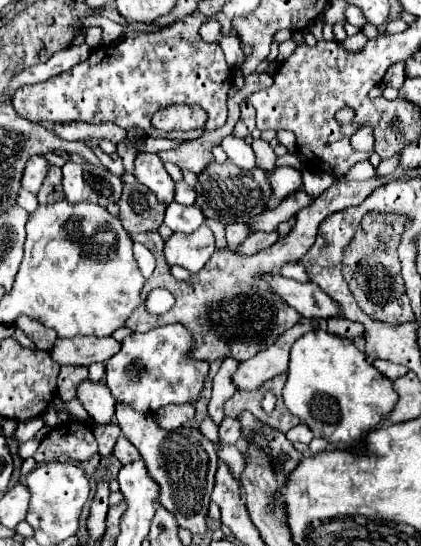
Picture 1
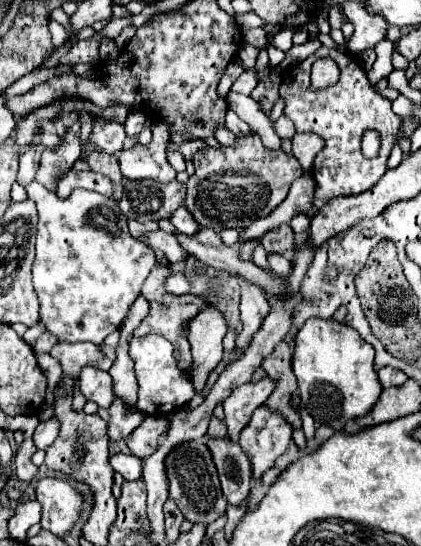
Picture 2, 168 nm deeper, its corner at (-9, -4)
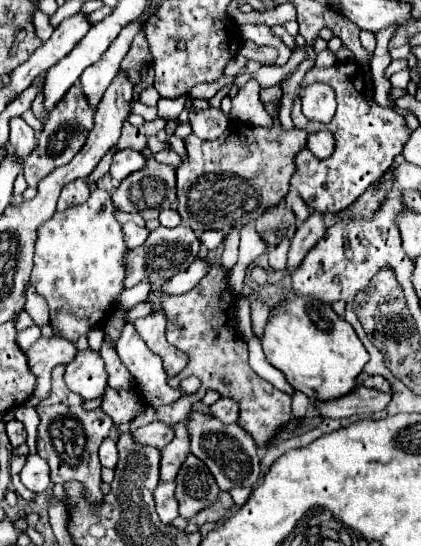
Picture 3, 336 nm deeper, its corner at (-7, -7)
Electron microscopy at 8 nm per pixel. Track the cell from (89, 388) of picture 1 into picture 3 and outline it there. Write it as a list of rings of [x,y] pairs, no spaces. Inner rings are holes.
[[[77,350],[75,360],[65,370],[67,386],[81,394],[85,400],[93,400],[103,396],[107,386],[107,372],[103,368],[103,358],[97,350]]]

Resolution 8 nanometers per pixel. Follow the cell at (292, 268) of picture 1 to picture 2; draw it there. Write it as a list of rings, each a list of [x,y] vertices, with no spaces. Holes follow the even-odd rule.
[[[269,255],[267,259],[269,259],[271,271],[277,273],[279,277],[287,277],[291,273],[291,269],[293,269],[293,261],[289,257],[285,257],[285,255]]]

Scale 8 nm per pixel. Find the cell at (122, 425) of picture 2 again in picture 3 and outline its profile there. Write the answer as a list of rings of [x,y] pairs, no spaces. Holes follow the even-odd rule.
[[[107,386],[101,408],[113,418],[115,424],[129,424],[145,406],[133,392],[113,390],[111,386]]]

